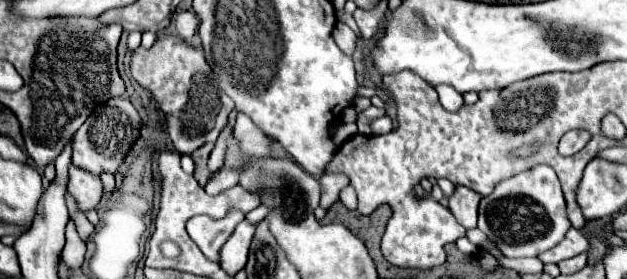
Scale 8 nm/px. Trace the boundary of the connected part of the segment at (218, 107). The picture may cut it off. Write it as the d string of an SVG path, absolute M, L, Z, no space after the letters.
M168 35L162 41L156 41L148 51L138 47L132 53L130 69L134 79L142 87L150 89L150 93L154 95L154 101L164 111L168 135L176 151L190 155L204 143L214 143L218 139L230 111L234 109L234 103L218 87L216 75L206 63L200 47L192 49L180 37Z

